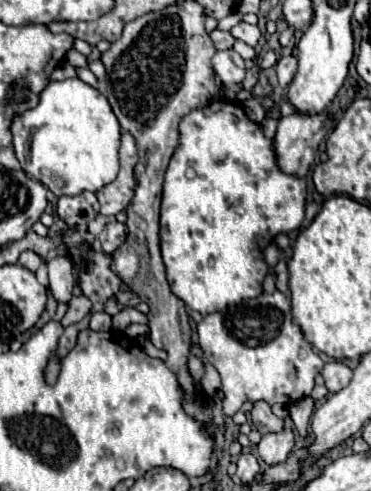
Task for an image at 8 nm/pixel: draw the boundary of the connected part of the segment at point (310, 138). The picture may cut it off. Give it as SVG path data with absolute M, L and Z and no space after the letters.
M326 112L314 114L314 116L308 116L308 114L290 114L290 116L282 118L280 124L278 124L276 136L272 140L272 148L274 148L274 154L276 154L278 168L284 174L304 178L310 172L310 166L314 162L314 154L316 154L314 148L318 148L320 140L330 132L330 128L332 128L332 120L328 118Z

